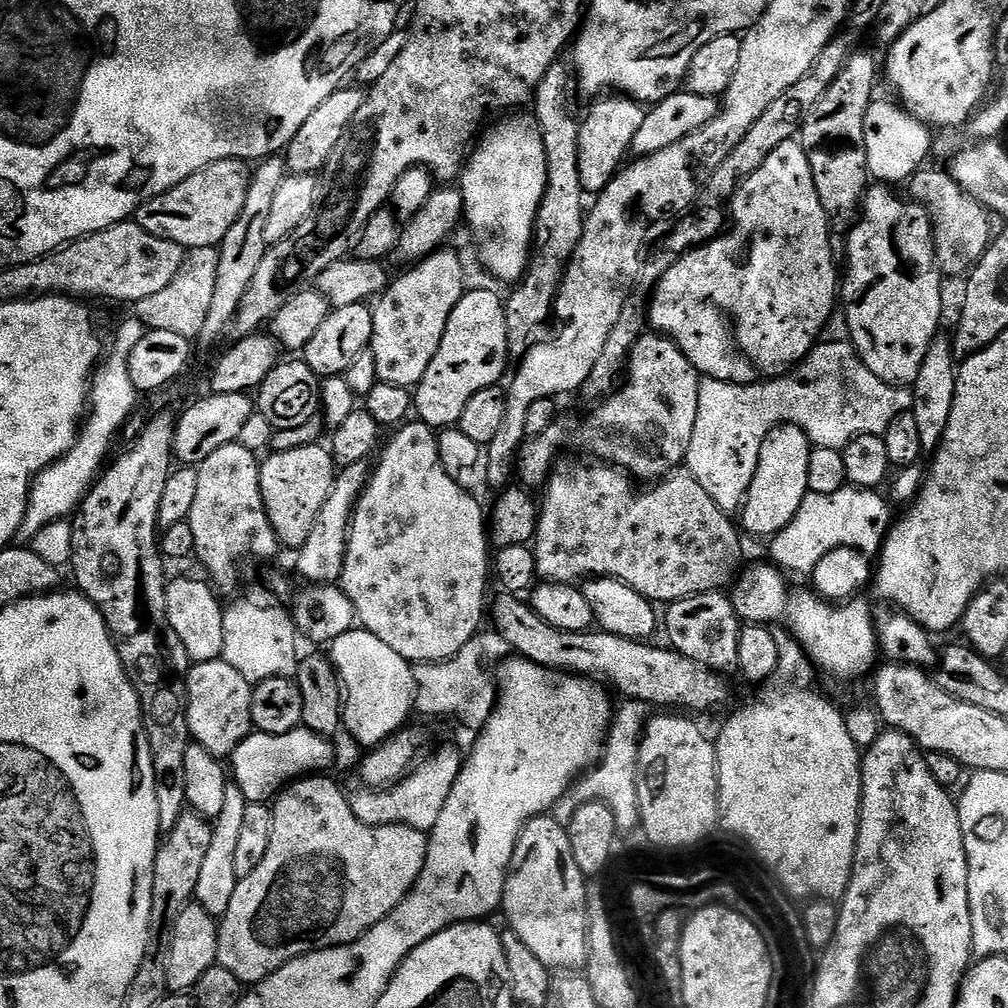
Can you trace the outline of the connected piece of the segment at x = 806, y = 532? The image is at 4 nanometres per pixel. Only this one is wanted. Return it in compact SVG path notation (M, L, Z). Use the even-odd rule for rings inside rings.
M845 486L834 494L814 494L808 492L798 506L798 514L777 536L771 537L768 548L771 563L789 577L811 577L814 566L822 562L830 550L857 548L865 556L872 558L884 546L894 515L888 509L889 501L880 497L879 491L871 488Z

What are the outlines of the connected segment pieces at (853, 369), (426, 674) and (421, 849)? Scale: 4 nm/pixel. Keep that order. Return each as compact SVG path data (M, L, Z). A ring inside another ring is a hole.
M832 340L829 344L817 343L816 347L792 369L782 376L761 380L758 384L728 384L725 380L701 379L698 386L698 418L694 422L694 438L690 438L690 450L684 464L688 475L695 478L698 486L714 498L718 506L729 514L739 513L744 497L754 482L758 470L758 454L766 434L780 424L793 424L808 435L813 445L844 449L855 436L874 434L883 436L886 426L898 418L898 414L912 411L913 389L899 384L882 382L864 365L851 343Z
M475 647L463 648L456 656L446 661L432 664L417 664L412 677L415 684L413 707L419 714L428 716L452 716L472 734L479 733L486 726L490 714L496 709L498 684L484 665L484 656L475 652Z
M313 774L294 780L279 796L275 797L271 805L274 826L270 829L270 846L266 849L266 858L262 858L254 874L238 880L237 889L234 890L233 897L230 899L230 906L226 907L224 916L219 917L220 933L218 934L216 962L219 967L230 970L230 974L234 974L234 978L238 978L241 985L261 984L267 976L274 975L282 966L286 966L286 962L310 954L318 948L337 948L354 942L363 932L369 932L374 925L387 918L407 898L408 892L416 884L416 879L422 874L422 866L426 862L428 853L429 833L414 830L405 824L387 824L377 828L364 824L352 812L352 802L346 792L344 796L343 790L330 777L331 775L328 774Z

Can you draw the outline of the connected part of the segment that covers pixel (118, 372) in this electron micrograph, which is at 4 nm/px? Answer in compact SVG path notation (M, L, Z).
M129 318L121 322L116 341L112 344L112 353L103 357L102 367L95 373L90 385L90 407L80 425L76 445L62 460L55 460L50 467L37 472L32 489L28 492L28 509L18 533L19 539L30 542L32 552L38 554L42 562L50 562L50 566L57 570L63 569L63 564L65 567L72 563L74 534L69 517L79 509L80 503L96 483L98 473L106 462L104 458L112 446L112 439L119 434L120 427L131 418L136 408L138 393L130 378L128 359L130 350L138 346L145 331L144 324L138 319Z

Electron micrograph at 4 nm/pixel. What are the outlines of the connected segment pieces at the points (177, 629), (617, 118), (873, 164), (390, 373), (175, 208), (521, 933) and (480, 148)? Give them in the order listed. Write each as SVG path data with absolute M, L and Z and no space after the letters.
M180 576L177 580L174 578L168 580L168 589L166 590L166 624L170 629L171 635L176 636L186 646L186 654L189 661L197 664L219 660L223 654L223 616L225 605L220 605L221 597L217 589L213 587L207 579L191 580L188 576Z
M608 94L593 104L596 105L589 110L588 117L579 121L578 134L578 178L588 194L600 193L616 177L629 155L632 139L638 134L646 111L639 100L623 94Z
M873 99L872 105L866 110L864 129L868 175L873 181L883 182L888 186L896 186L899 180L911 181L912 175L929 163L928 155L933 155L934 136L929 125L915 120L899 103L891 104L888 100Z
M437 250L424 260L417 260L400 277L393 279L371 305L374 362L378 366L378 381L390 386L415 389L426 374L426 366L434 362L446 322L454 306L464 297L464 264L452 252Z
M219 160L178 182L170 190L152 200L142 202L135 214L134 222L142 226L154 238L174 242L178 247L216 248L226 238L230 226L238 222L242 206L246 203L246 190L250 179L250 168L242 160Z
M551 815L536 816L524 825L508 867L504 883L502 912L508 915L507 927L526 947L535 954L549 970L580 970L588 958L588 898L586 878L574 862L574 850L570 850L570 838L565 825L552 819Z
M524 114L505 115L501 124L494 125L488 133L485 131L479 137L480 145L478 140L471 149L458 177L458 187L464 195L466 228L468 224L476 239L476 252L485 270L511 282L519 281L528 269L536 212L548 181L540 123L535 115L520 115Z

